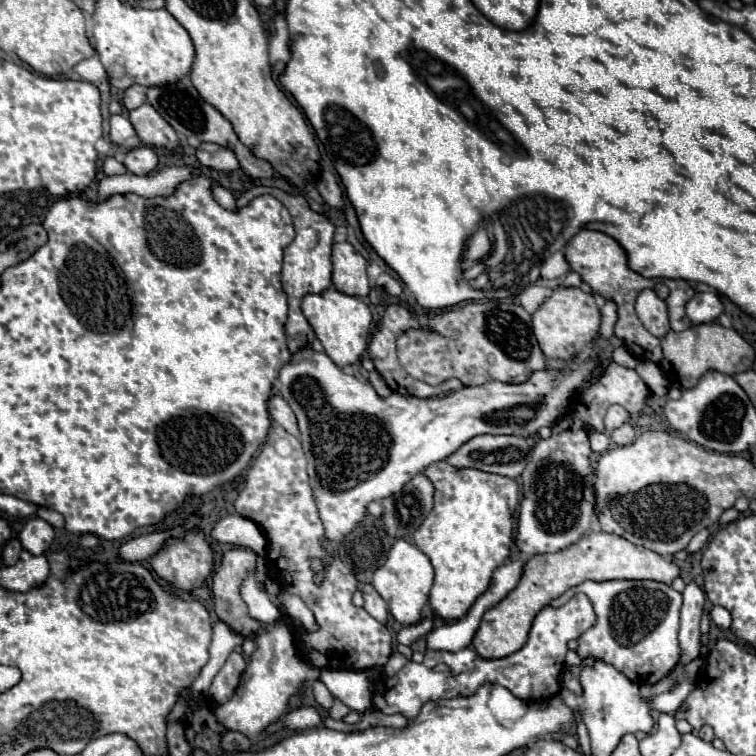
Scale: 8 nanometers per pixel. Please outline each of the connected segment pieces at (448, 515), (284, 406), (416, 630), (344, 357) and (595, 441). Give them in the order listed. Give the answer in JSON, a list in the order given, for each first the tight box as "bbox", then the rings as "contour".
[{"bbox":[415,460,519,620],"contour":[[[445,460],[431,464],[423,474],[435,486],[435,506],[423,524],[415,530],[415,544],[431,560],[435,570],[429,602],[443,620],[459,620],[469,612],[473,602],[485,594],[495,568],[499,568],[511,554],[513,514],[519,504],[519,486],[513,478],[507,476],[487,474],[473,468],[455,470]]]},{"bbox":[269,394,299,436],"contour":[[[279,394],[271,396],[271,400],[269,400],[269,414],[271,414],[271,418],[273,418],[277,424],[281,424],[289,434],[299,436],[297,418],[295,418],[291,406],[285,402],[283,396],[279,396]]]},{"bbox":[396,609,434,646],"contour":[[[431,609],[427,617],[415,625],[402,628],[397,633],[396,640],[398,644],[410,646],[419,638],[425,637],[433,629],[434,611]]]},{"bbox":[303,288,371,366],"contour":[[[327,288],[321,294],[307,294],[303,298],[303,314],[309,320],[309,324],[315,330],[315,336],[321,340],[327,356],[339,366],[355,364],[359,356],[367,348],[369,340],[369,328],[371,328],[371,310],[365,302],[361,302],[355,296],[347,296],[339,292],[337,288]]]},{"bbox":[589,432,609,452],"contour":[[[589,432],[589,440],[593,452],[605,452],[609,448],[609,436],[605,432]]]}]

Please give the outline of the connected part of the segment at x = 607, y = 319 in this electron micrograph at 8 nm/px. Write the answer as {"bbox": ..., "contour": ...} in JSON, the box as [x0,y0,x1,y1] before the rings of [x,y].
{"bbox":[601,300,617,338],"contour":[[[605,300],[603,308],[601,308],[601,336],[603,338],[611,338],[613,336],[613,326],[617,322],[617,308],[613,300]]]}

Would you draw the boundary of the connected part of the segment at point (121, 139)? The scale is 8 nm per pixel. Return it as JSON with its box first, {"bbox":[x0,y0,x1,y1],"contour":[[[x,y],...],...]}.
{"bbox":[109,116,135,146],"contour":[[[111,116],[111,130],[109,130],[111,144],[123,146],[133,136],[135,136],[135,130],[125,116]]]}

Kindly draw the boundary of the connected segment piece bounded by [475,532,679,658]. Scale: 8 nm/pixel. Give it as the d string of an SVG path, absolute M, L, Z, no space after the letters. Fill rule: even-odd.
M587 532L581 536L579 542L555 554L537 554L525 562L519 584L497 606L483 614L475 634L475 650L483 658L505 658L517 652L527 642L531 622L539 614L539 610L545 608L551 600L559 598L565 590L585 580L657 580L671 584L677 576L679 566L675 566L669 558L659 556L657 552L635 546L615 534Z

